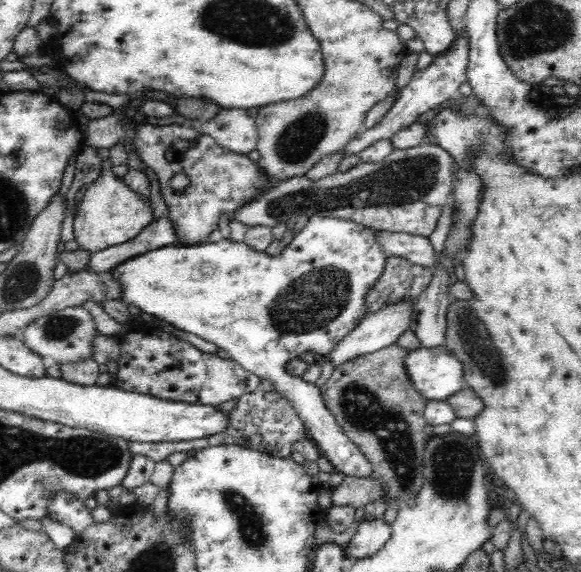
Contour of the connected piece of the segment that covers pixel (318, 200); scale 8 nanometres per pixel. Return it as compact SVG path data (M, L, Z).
M424 143L403 150L393 149L393 152L381 162L375 164L360 162L347 172L335 172L316 181L307 179L305 175L285 179L254 201L235 211L232 218L249 227L269 226L269 228L275 228L279 224L285 224L294 216L329 216L341 220L351 220L374 230L405 232L428 238L439 222L443 207L451 203L453 170L455 170L453 159L437 145Z

